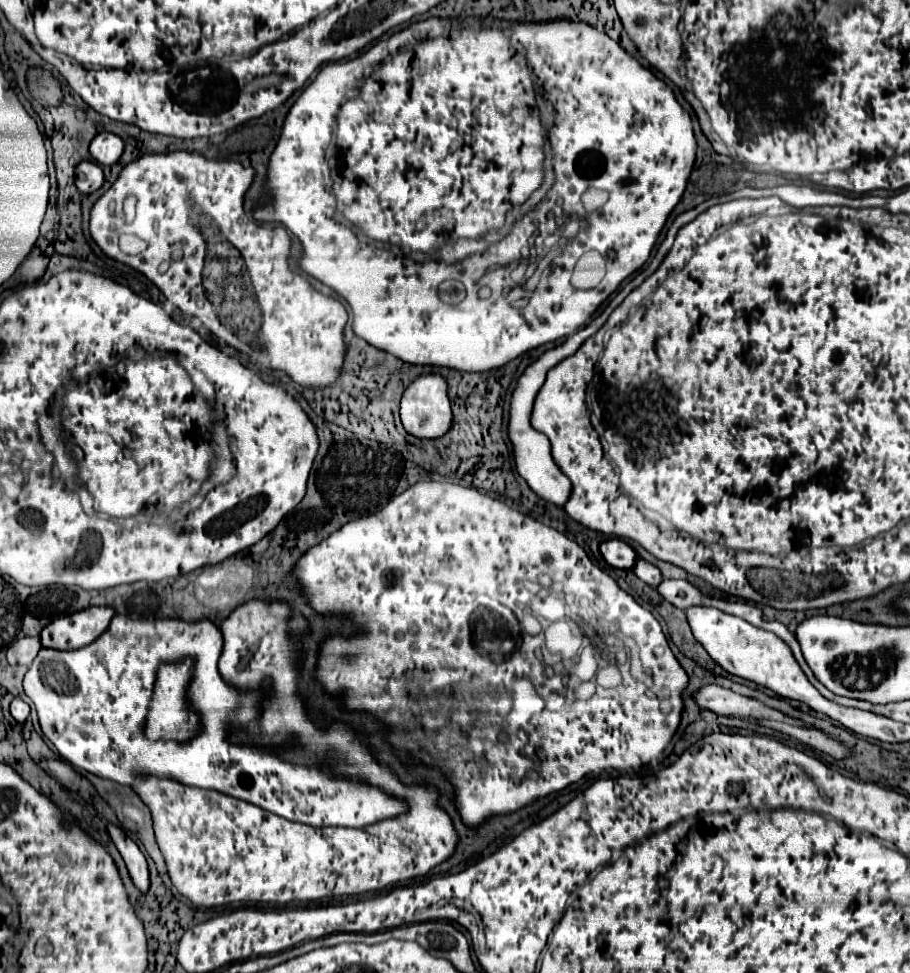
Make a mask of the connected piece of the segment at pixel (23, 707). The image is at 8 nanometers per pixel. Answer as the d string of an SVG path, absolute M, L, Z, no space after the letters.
M15 698L10 704L10 713L19 724L24 724L30 715L30 707L21 699Z

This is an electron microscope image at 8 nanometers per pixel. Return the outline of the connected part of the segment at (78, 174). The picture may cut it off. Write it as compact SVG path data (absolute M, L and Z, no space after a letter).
M85 161L85 163L79 163L77 165L77 171L75 171L75 185L81 193L95 193L101 185L103 185L103 171L97 163L93 161Z

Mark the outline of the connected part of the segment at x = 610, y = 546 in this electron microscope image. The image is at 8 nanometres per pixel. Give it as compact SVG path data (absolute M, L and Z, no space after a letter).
M609 539L601 543L601 553L605 561L617 569L633 569L635 561L639 559L635 549L623 539Z

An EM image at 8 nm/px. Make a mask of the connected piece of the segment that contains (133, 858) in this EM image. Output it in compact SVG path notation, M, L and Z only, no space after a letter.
M109 825L109 835L111 835L115 847L119 849L135 887L145 895L149 891L149 871L147 871L145 855L139 851L135 841L131 841L119 827Z

